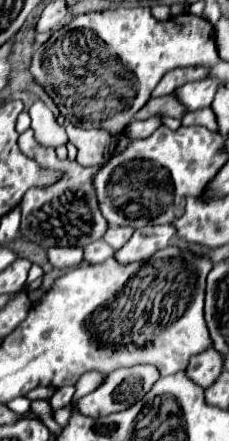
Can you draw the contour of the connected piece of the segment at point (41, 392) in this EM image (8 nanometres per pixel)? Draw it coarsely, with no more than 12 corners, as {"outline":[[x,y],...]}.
{"outline":[[37,387],[26,397],[30,401],[37,399],[49,400],[56,389]]}

